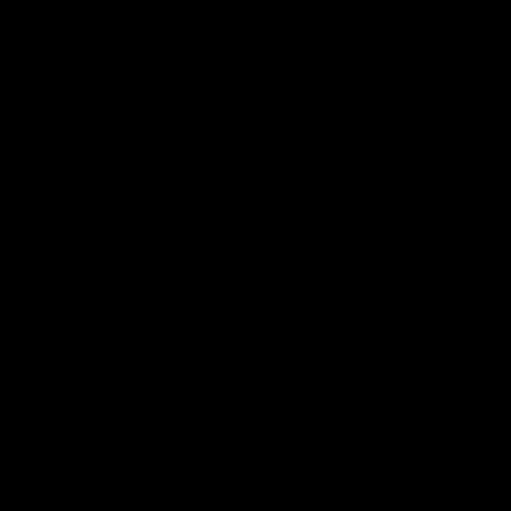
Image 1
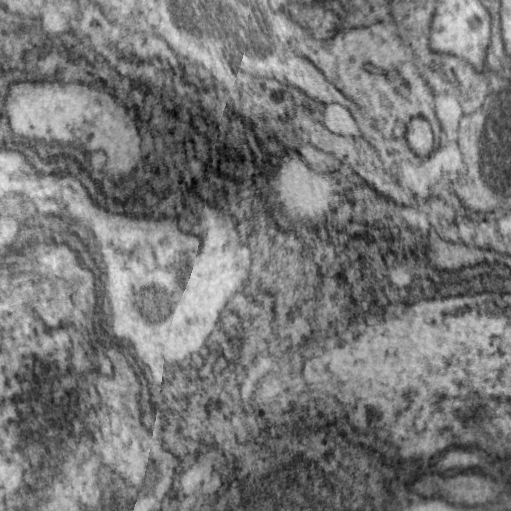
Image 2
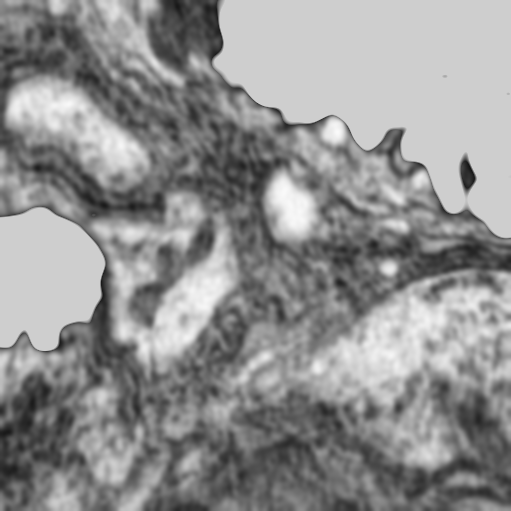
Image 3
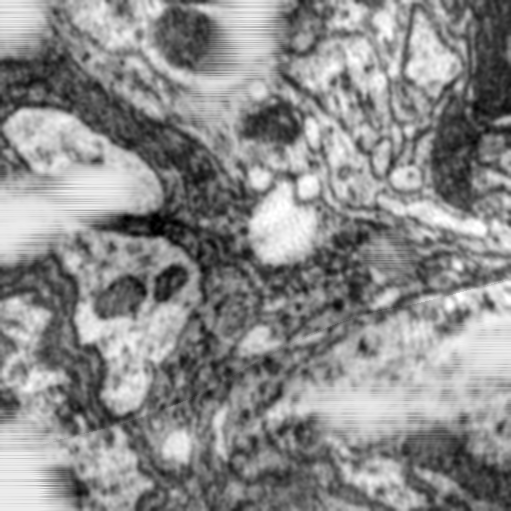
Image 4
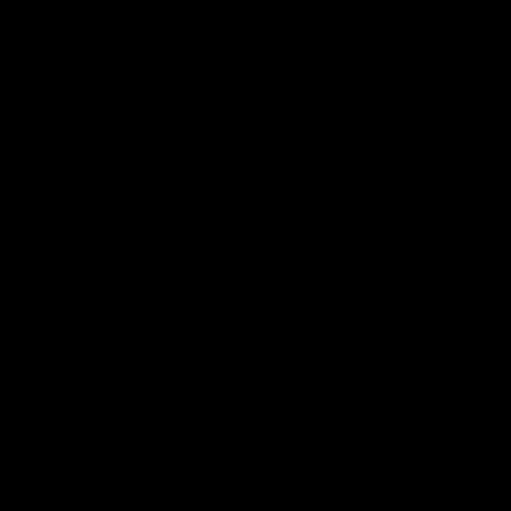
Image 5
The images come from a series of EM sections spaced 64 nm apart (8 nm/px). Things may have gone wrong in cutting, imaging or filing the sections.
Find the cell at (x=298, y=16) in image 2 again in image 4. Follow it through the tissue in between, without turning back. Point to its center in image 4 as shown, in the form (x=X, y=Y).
(x=299, y=33)

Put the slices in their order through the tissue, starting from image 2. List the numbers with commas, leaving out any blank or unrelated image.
2, 3, 4

